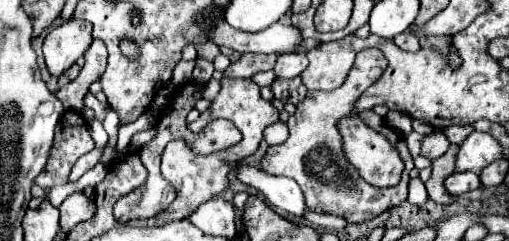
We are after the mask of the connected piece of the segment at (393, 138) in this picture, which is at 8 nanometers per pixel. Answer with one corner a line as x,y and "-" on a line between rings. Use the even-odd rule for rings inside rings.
375,48
361,50
357,54
355,64
351,66
343,86
333,92
307,92
305,100
301,104
297,104
297,112
293,116
289,116
289,122
287,122
289,138
279,146
267,148
267,154
261,160
263,172
273,174
273,176
293,178
301,186
301,190
307,198
307,206
313,212
327,212
327,214
343,216
349,222
363,222
363,220
371,220
371,218
379,216
381,212
389,210
391,206
397,206
407,200
407,184
409,184
409,172
413,170
413,158
409,154
403,134
397,132
395,128
387,126
385,118
377,116
373,110
365,110
359,114
359,118
369,128
385,134
389,138
389,142
395,148
399,148
401,160
405,162
403,178
395,188
373,188
351,168
351,164
345,162
345,154
341,150
341,136
337,134
337,128
335,128
335,122
339,118
351,114
353,102
357,100
357,96
373,84
371,78
379,80
381,74
385,72
385,68
387,68
387,60
379,50
375,50
-
379,56
381,56
381,66
379,66

